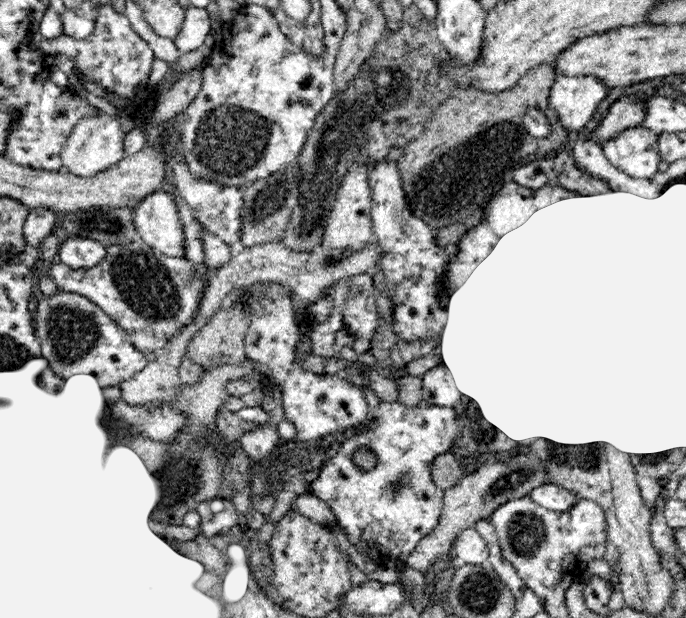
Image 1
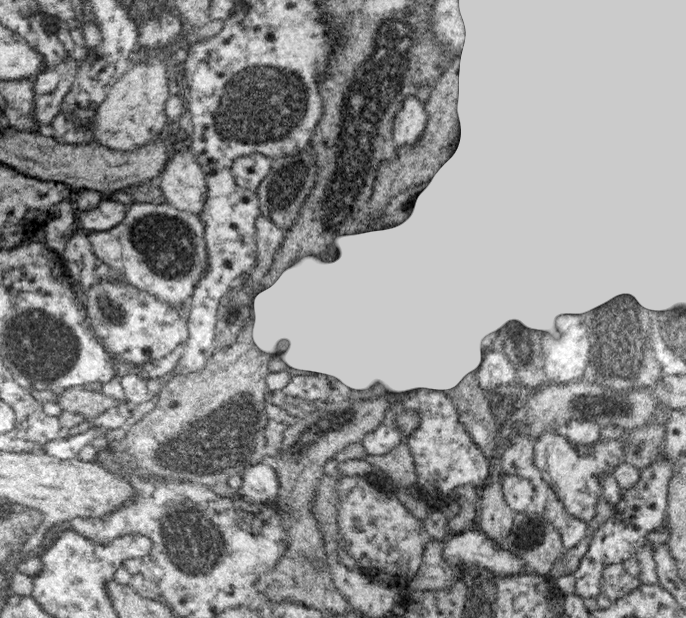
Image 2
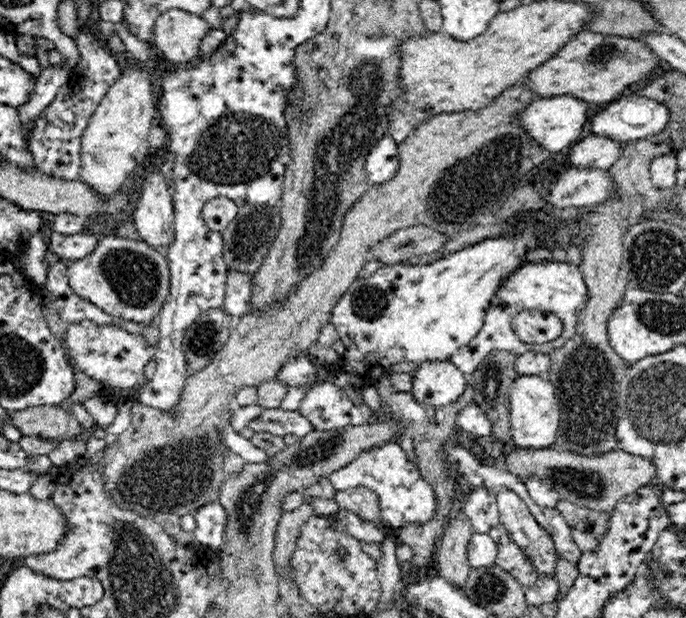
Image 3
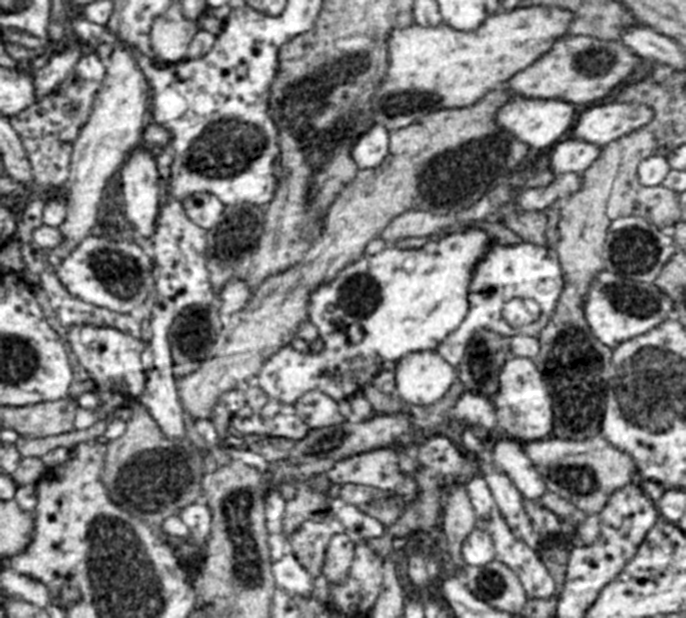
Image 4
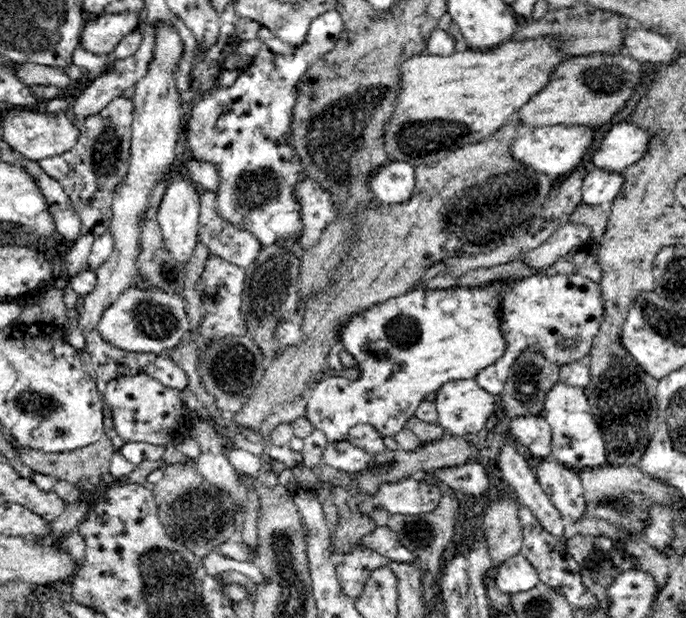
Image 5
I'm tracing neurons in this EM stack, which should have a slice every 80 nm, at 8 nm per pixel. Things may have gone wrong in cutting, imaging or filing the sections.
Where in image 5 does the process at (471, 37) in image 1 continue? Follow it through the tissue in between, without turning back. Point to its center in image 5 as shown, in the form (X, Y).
(485, 21)

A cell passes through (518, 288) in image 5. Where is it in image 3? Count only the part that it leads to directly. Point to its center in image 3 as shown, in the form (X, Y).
(554, 286)

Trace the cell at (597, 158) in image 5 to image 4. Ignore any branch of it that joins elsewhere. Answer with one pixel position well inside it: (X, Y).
(602, 124)

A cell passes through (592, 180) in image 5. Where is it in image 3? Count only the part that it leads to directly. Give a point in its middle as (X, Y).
(595, 152)

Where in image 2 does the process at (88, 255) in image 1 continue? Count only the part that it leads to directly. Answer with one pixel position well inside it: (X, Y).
(109, 213)

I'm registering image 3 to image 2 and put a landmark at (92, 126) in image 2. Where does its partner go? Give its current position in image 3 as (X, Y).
(70, 152)

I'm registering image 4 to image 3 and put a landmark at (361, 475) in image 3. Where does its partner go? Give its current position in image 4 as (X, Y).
(356, 474)

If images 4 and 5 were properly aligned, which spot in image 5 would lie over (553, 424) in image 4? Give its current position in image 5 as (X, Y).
(599, 454)

